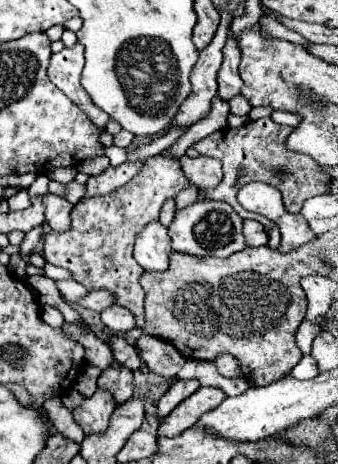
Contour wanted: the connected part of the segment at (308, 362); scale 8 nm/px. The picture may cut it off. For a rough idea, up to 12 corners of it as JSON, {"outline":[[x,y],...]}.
{"outline":[[304,356],[290,370],[288,378],[308,380],[318,374],[316,360]]}

